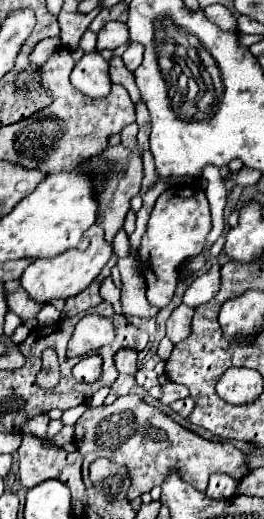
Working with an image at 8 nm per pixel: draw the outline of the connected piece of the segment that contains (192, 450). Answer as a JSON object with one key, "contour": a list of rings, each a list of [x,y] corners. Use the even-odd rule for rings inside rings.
{"contour":[[[120,396],[110,406],[88,408],[76,422],[74,444],[84,456],[84,468],[98,458],[108,458],[110,462],[126,468],[130,478],[130,490],[126,494],[128,500],[138,498],[142,492],[150,492],[156,484],[162,484],[168,468],[176,468],[180,476],[200,492],[206,490],[208,478],[216,472],[230,474],[238,480],[248,472],[244,468],[246,454],[232,442],[206,440],[174,422],[162,410],[148,406],[140,396]]]}

